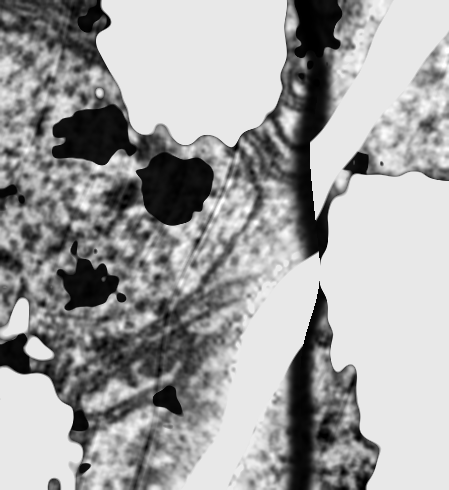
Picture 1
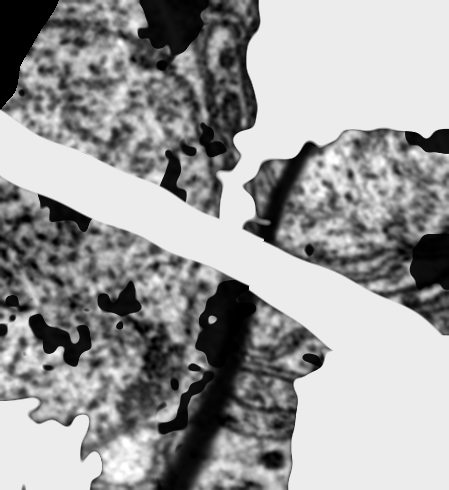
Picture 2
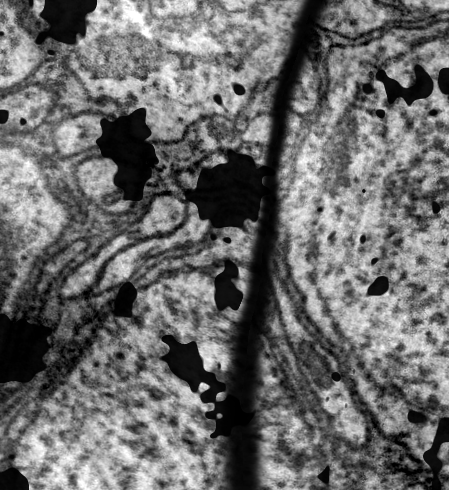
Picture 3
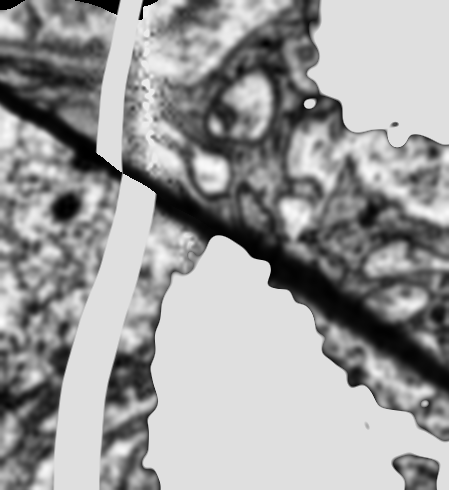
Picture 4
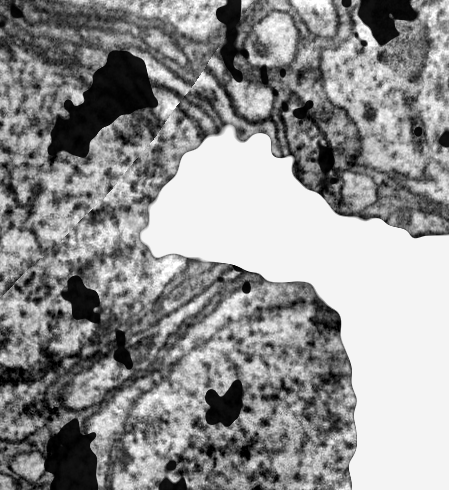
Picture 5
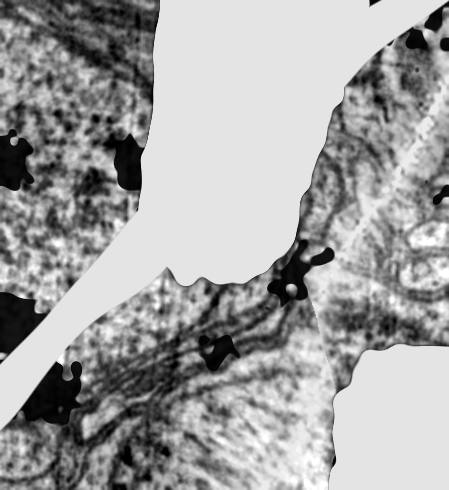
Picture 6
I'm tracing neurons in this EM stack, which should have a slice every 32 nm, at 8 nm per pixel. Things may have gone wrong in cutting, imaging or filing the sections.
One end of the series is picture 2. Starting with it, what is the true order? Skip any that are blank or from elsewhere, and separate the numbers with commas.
2, 5, 3, 6, 1, 4

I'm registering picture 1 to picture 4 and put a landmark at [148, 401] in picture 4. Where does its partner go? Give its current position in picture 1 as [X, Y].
[165, 377]

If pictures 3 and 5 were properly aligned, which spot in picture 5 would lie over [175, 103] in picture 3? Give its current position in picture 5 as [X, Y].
[366, 92]

